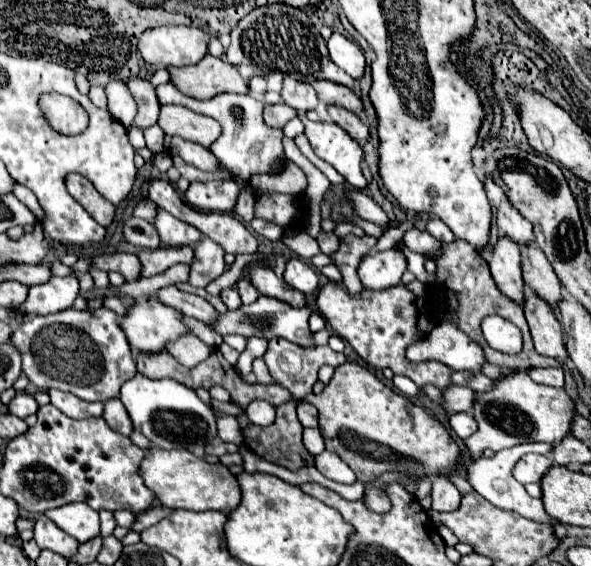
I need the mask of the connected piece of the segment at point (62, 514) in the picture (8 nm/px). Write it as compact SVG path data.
M65 504L45 512L45 516L79 542L87 542L99 534L99 514L87 504Z

